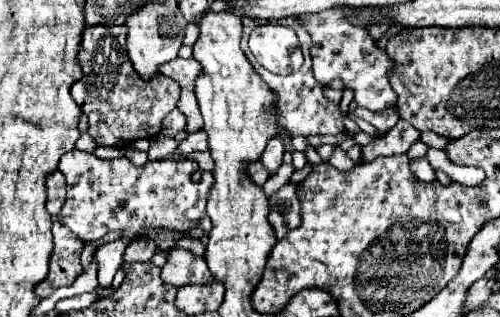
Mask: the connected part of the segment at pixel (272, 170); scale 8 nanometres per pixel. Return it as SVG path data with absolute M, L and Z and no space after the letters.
M272 138L266 146L266 150L262 152L260 162L264 164L264 168L268 170L270 176L274 176L282 164L282 154L284 154L284 146L282 146L282 138Z

